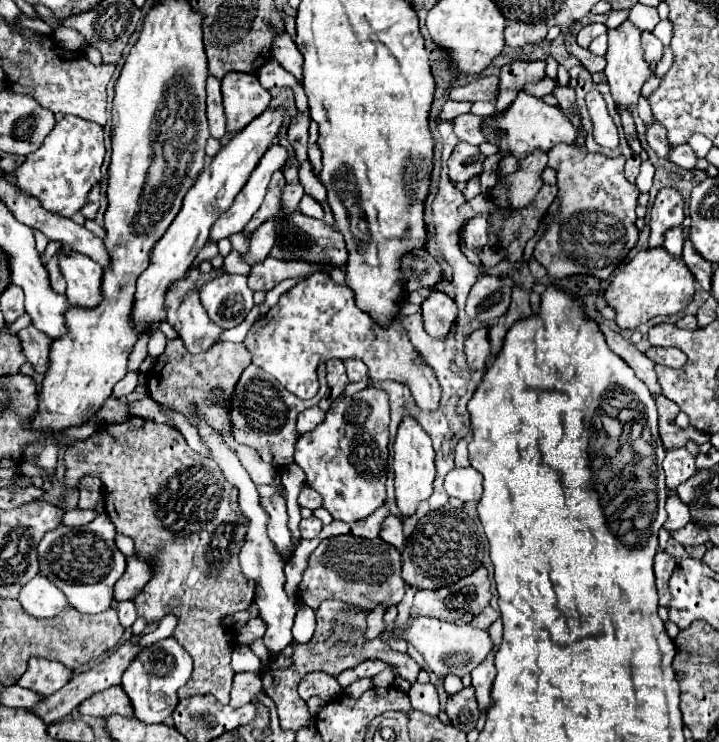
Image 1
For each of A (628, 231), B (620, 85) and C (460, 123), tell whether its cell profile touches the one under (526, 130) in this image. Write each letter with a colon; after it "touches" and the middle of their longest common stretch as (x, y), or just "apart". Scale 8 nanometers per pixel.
A: touches (559, 143)
B: apart
C: touches (480, 129)

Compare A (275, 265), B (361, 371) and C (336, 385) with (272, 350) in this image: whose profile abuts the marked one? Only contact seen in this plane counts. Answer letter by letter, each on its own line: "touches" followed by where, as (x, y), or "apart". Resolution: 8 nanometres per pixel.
A: touches (312, 271)
B: touches (365, 365)
C: touches (335, 358)

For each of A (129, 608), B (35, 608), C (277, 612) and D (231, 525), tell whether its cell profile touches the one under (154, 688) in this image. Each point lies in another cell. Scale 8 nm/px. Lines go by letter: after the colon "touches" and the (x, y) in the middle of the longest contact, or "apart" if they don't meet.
A: apart
B: apart
C: apart
D: touches (190, 658)

